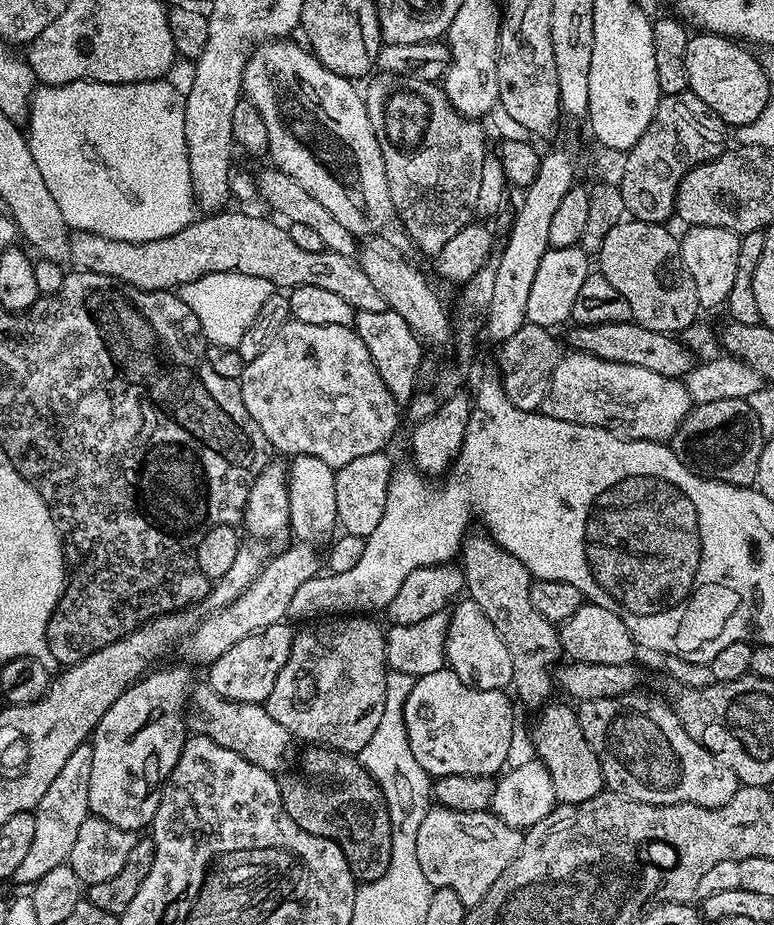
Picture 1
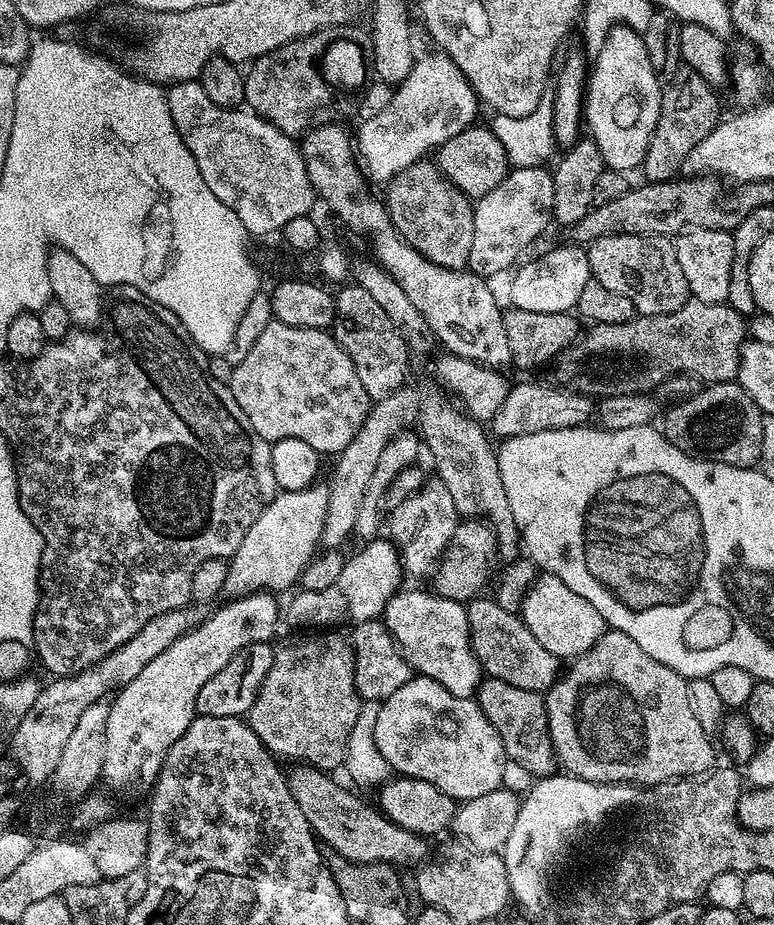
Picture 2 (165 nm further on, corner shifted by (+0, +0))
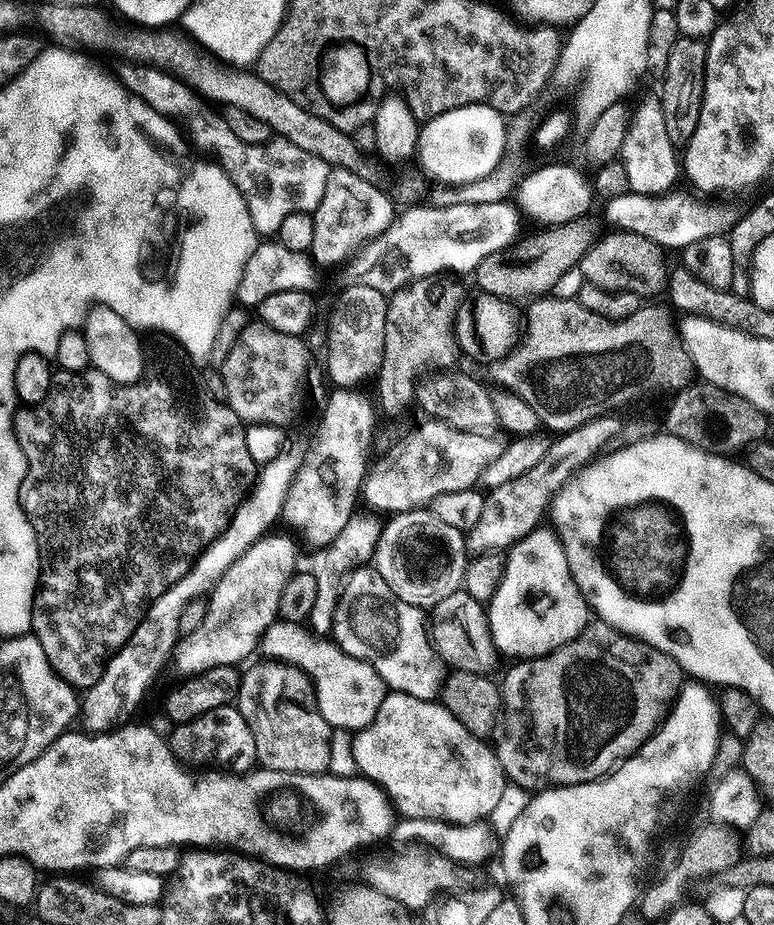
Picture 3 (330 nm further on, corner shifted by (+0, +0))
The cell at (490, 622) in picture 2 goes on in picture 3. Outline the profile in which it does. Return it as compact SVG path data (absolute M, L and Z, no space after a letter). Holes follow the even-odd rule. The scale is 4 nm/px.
M461 590L450 594L450 598L442 598L439 606L431 609L430 635L432 645L449 669L457 672L495 673L498 651L492 641L487 611L485 605L470 598L468 592Z

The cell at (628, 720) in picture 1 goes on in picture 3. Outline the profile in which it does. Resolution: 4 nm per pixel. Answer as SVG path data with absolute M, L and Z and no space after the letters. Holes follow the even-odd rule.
M589 622L584 627L584 632L578 634L578 638L574 638L570 642L566 642L566 646L562 646L558 650L554 650L545 656L536 656L533 660L517 661L501 679L501 703L502 703L502 732L504 728L504 736L497 743L497 756L499 764L504 770L505 777L513 784L522 785L523 788L536 790L545 785L545 782L554 786L561 784L585 784L591 780L598 780L602 776L608 775L617 764L621 764L623 760L633 756L639 749L656 733L656 729L660 727L668 710L672 706L672 701L676 695L680 693L682 685L685 683L686 676L682 671L680 664L674 662L674 658L670 658L662 650L651 648L646 642L636 639L635 636L626 636L619 632L617 628L603 622Z

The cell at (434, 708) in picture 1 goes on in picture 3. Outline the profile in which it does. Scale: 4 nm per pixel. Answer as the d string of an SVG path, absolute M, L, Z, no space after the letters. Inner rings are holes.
M389 691L382 702L382 706L378 706L378 714L374 714L374 722L370 722L364 728L359 729L353 737L353 748L359 775L363 776L365 780L373 780L374 783L380 785L403 817L409 820L434 818L435 820L448 820L452 824L478 824L487 821L491 817L494 805L498 802L498 797L502 795L506 777L502 766L499 764L497 749L488 743L487 739L470 734L470 730L466 730L466 726L462 726L462 722L458 722L458 718L454 718L454 714L450 714L450 710L446 710L443 702L414 698L414 694L402 694L394 691Z

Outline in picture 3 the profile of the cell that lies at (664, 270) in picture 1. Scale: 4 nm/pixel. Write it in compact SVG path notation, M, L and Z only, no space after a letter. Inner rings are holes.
M608 230L603 233L586 250L578 267L582 270L585 281L607 292L633 292L641 298L656 296L665 291L670 275L670 263L665 249L650 238L642 238L642 234ZM612 231L612 232L608 232ZM608 232L608 233L607 233Z

